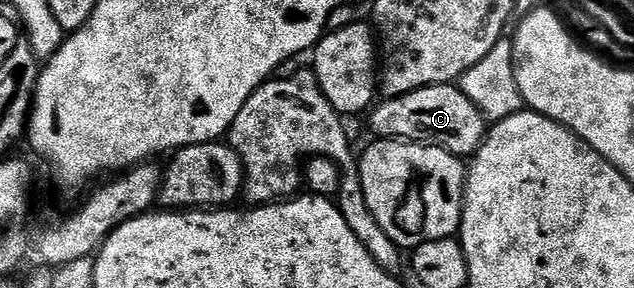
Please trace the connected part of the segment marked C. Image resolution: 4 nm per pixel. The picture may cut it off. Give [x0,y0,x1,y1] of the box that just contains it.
[368,84,488,156]

